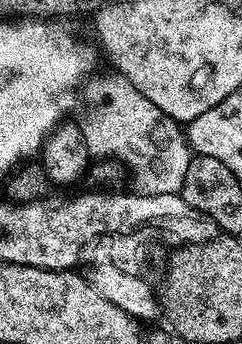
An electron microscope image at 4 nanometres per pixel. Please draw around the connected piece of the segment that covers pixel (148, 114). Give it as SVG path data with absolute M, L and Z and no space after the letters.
M103 82L97 89L98 105L81 123L88 154L97 159L120 161L128 172L130 169L137 176L136 192L143 195L180 194L191 156L182 126L159 111L159 107L155 107L155 103L151 103L151 99L142 95L134 85L120 84Z

